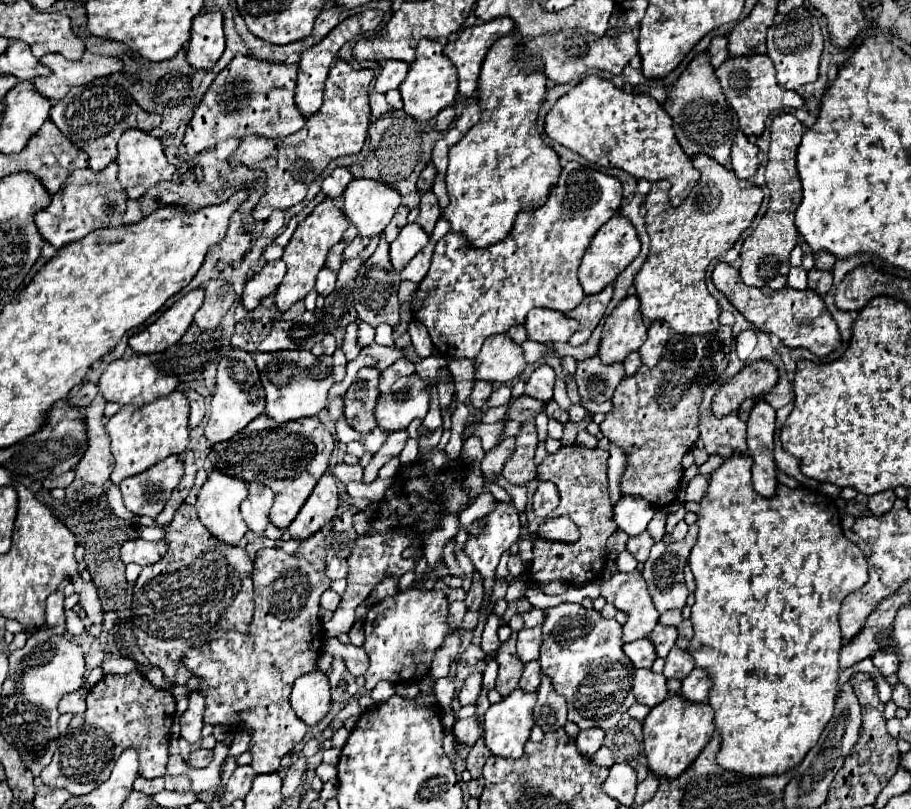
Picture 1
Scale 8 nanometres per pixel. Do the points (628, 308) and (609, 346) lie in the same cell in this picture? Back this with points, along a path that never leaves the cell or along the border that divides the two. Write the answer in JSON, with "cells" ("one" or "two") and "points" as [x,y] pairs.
{"cells":"one","points":[[619,327]]}

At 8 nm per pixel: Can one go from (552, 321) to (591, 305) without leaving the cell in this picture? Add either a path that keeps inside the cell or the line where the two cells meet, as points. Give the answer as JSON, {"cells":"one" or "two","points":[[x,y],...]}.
{"cells":"two","points":[[566,313],[568,318],[579,322],[578,330],[572,334],[568,343]]}

